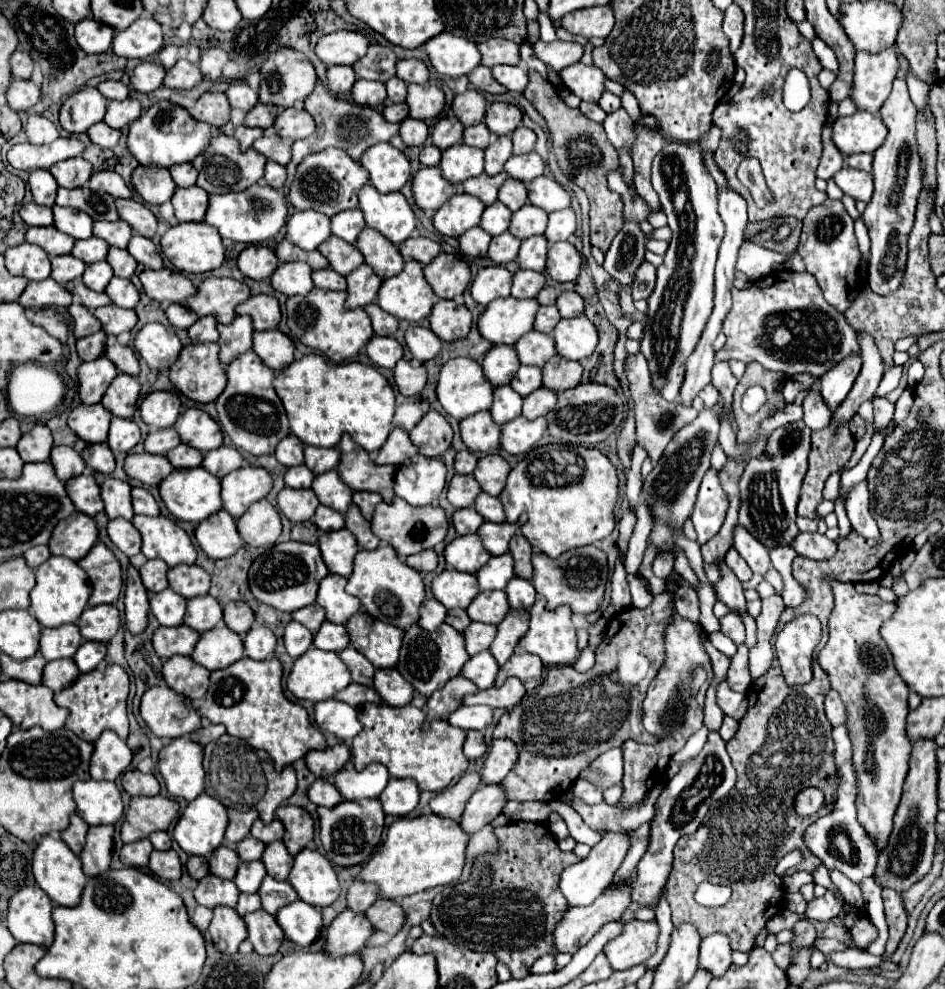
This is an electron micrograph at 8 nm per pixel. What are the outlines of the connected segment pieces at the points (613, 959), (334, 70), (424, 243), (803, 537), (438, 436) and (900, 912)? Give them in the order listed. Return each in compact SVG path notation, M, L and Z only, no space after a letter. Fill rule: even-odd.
M629 920L623 926L623 932L605 944L603 954L613 970L627 970L631 966L643 964L655 954L657 936L659 928L653 920Z
M329 66L327 68L327 88L333 94L347 94L355 84L355 72L351 66Z
M415 236L415 238L407 238L399 246L399 252L403 258L411 258L411 260L417 260L421 264L429 264L441 252L441 248L437 242L433 242L429 238Z
M799 532L797 538L793 538L791 548L803 558L827 560L827 558L831 558L835 554L837 542L829 540L825 534L819 534L819 532L813 532L813 534Z
M431 410L409 432L409 438L419 448L419 454L435 458L435 456L441 456L451 446L453 430L439 412Z
M891 888L883 890L883 904L885 904L885 914L887 914L889 926L891 926L891 948L887 948L885 954L883 954L883 958L887 958L887 956L891 956L897 950L897 946L899 946L903 934L905 934L907 912L903 908L901 894L891 890Z

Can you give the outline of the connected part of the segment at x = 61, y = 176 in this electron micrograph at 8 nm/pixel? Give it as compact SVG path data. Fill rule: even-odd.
M77 156L77 158L69 158L69 160L53 164L49 168L49 172L53 174L53 178L57 180L59 186L63 186L63 188L81 188L91 178L91 164L85 158Z

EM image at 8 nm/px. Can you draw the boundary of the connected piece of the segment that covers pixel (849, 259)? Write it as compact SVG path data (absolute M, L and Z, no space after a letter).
M827 200L819 206L813 206L805 220L797 252L805 260L807 272L813 274L823 290L825 300L835 306L839 312L845 312L855 296L859 294L859 248L853 232L853 220L845 212L845 206L839 200Z

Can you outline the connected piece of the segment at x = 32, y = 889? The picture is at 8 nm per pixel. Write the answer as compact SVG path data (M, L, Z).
M25 886L9 900L7 928L17 942L49 948L55 938L51 910L53 904L39 886Z

